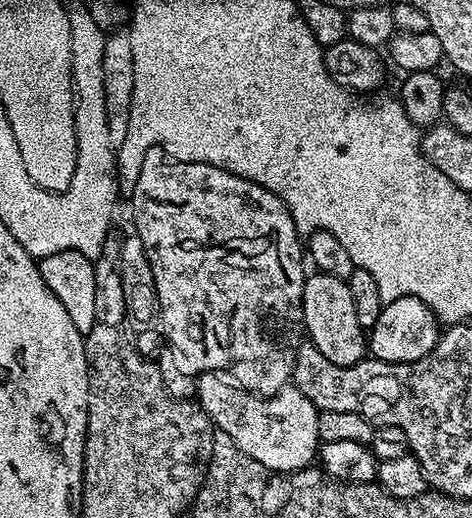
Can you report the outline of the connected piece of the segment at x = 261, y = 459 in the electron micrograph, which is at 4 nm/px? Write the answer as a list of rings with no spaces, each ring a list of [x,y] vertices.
[[[202,370],[195,378],[195,401],[220,433],[231,436],[247,456],[279,474],[306,469],[319,454],[319,413],[315,404],[290,384],[268,396],[241,389],[228,373]]]

